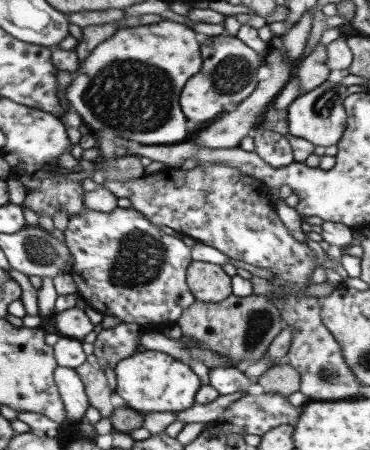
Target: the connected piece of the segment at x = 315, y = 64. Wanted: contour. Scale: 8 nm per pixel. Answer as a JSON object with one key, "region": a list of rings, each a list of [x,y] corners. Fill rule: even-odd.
{"region":[[[319,43],[313,53],[309,54],[302,62],[299,62],[299,66],[295,66],[295,76],[299,77],[302,86],[300,95],[327,81],[331,70],[327,68],[325,61],[327,61],[327,48]]]}

